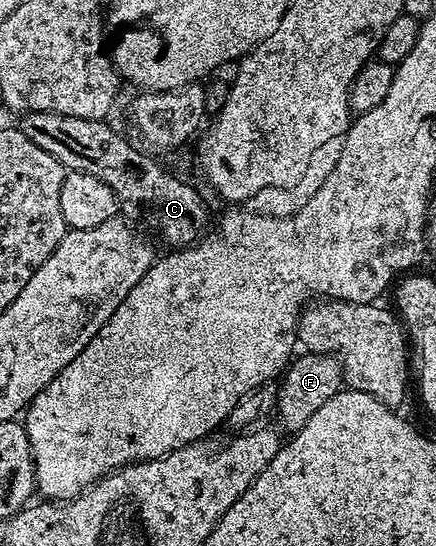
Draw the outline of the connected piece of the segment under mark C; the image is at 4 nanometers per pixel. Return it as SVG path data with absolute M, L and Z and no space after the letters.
M23 113L20 121L22 121L20 122L22 133L28 135L28 139L32 139L32 143L36 143L36 147L48 151L48 155L55 157L68 171L96 175L96 179L100 179L100 183L108 183L108 187L112 187L112 191L118 196L121 216L135 226L143 225L144 228L151 229L164 244L170 245L166 247L192 245L207 228L206 205L202 202L201 195L192 186L182 185L181 179L176 174L169 173L162 165L157 165L149 157L149 155L151 156L149 152L143 151L137 144L135 144L136 146L129 145L109 125L111 123L109 120L76 119L72 115L56 115L55 113Z

